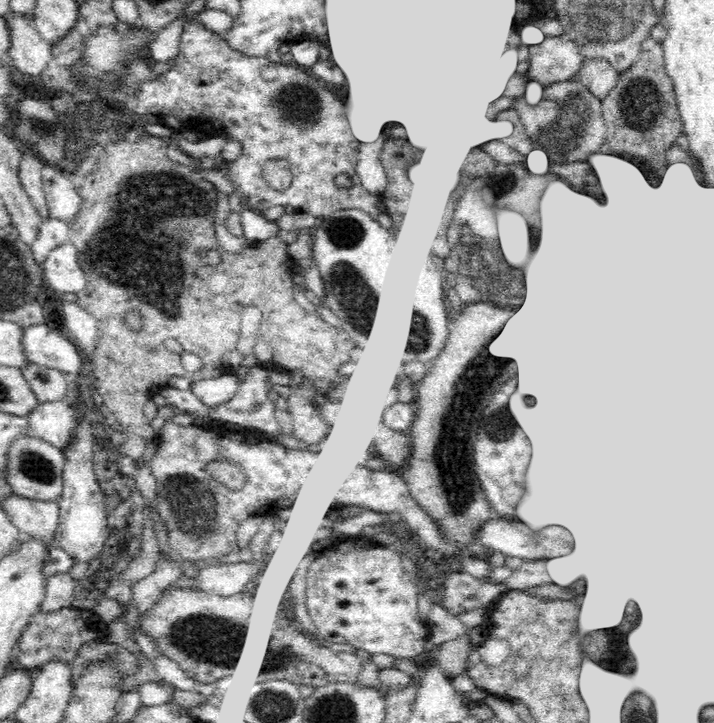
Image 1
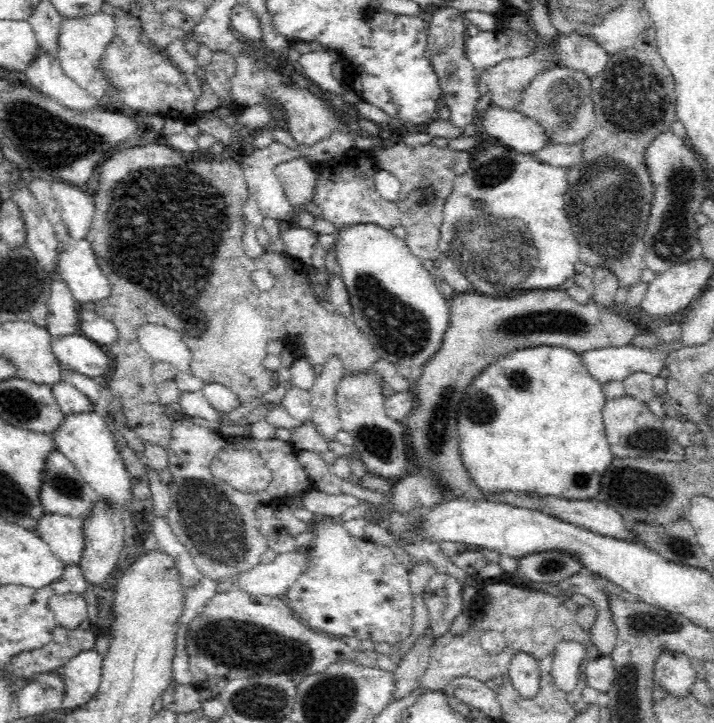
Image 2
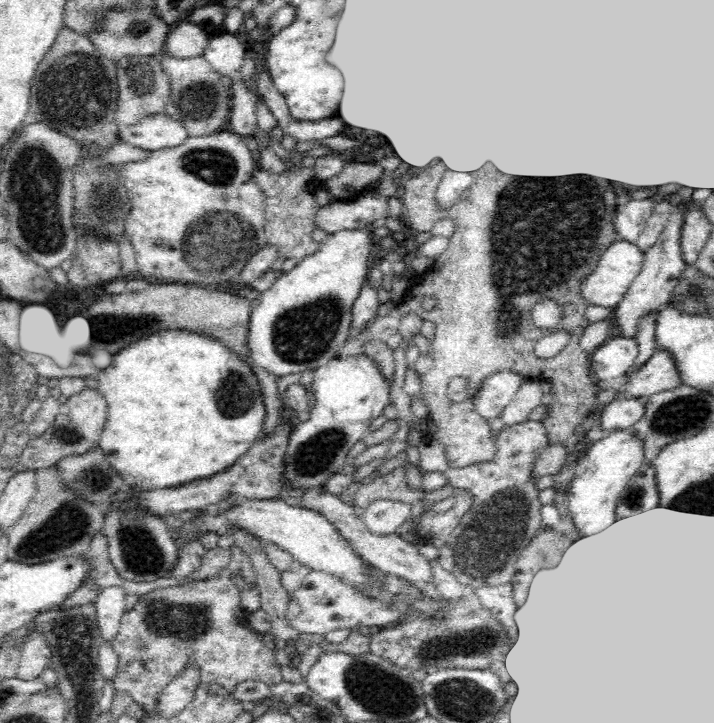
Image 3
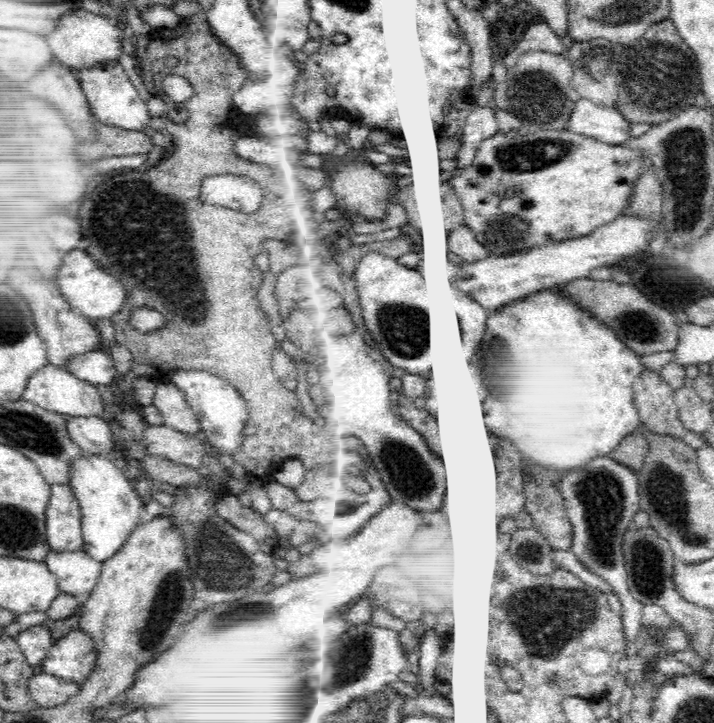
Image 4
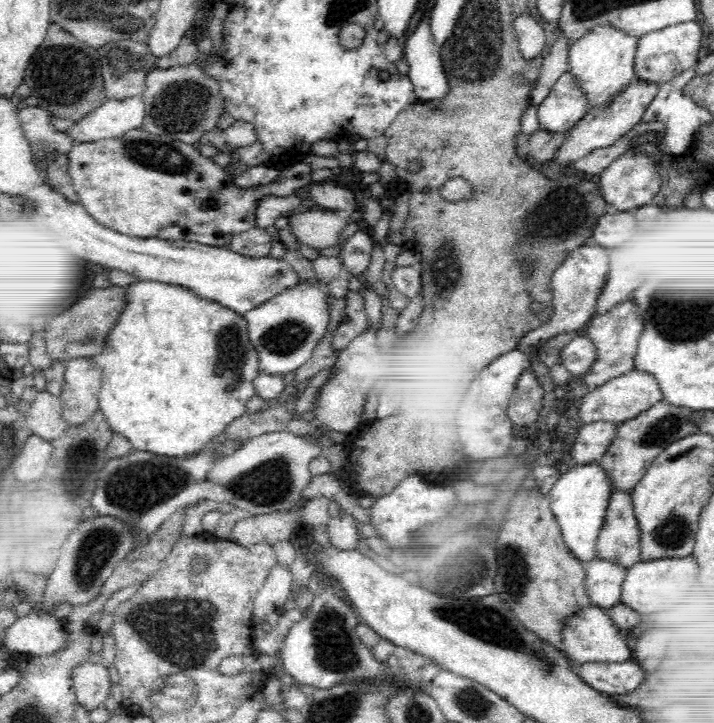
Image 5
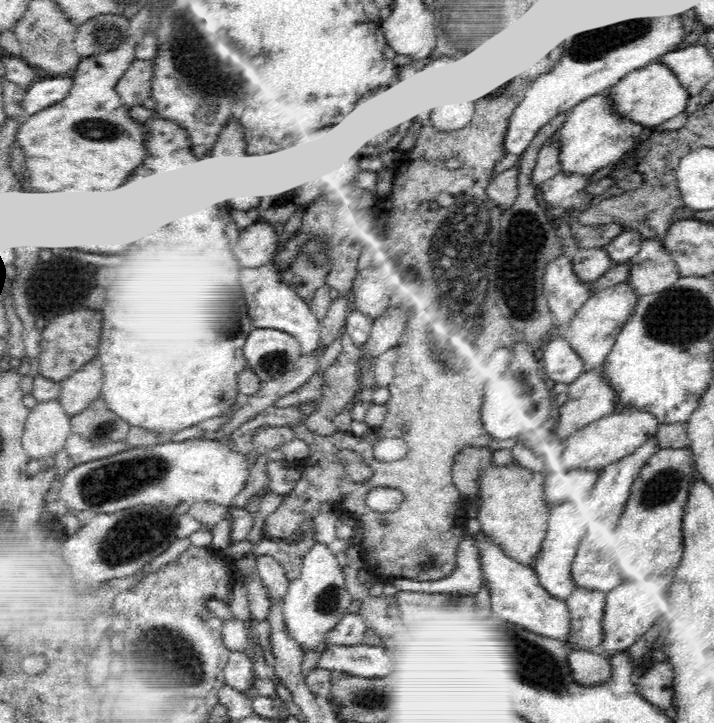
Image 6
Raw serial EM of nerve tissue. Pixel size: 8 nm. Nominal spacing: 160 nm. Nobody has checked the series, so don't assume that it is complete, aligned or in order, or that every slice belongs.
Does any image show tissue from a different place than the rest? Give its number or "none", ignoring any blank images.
none

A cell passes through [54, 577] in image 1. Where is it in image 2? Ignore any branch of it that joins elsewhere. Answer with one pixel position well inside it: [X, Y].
[70, 610]

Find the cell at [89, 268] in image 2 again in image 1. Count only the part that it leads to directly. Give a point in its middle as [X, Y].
[62, 270]

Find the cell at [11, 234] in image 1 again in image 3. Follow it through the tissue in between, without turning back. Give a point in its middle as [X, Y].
[694, 293]

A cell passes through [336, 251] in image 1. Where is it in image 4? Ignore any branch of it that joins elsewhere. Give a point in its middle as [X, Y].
[410, 322]

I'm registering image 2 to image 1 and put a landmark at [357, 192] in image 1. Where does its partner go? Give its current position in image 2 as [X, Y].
[374, 198]

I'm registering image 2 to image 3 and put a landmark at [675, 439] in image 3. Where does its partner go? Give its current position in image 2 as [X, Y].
[38, 439]

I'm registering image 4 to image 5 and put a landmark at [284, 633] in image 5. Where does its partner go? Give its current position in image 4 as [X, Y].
[412, 627]

